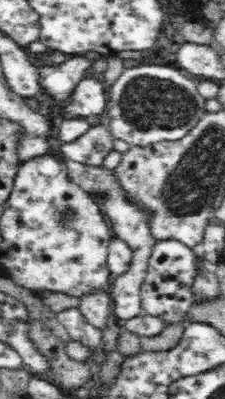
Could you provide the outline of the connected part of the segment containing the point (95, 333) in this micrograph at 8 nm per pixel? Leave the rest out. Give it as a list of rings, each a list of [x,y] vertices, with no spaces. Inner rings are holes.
[[[72,306],[72,308],[64,308],[57,312],[58,320],[69,331],[71,340],[81,340],[86,346],[97,348],[104,334],[104,326],[96,326],[86,320],[81,310]]]

